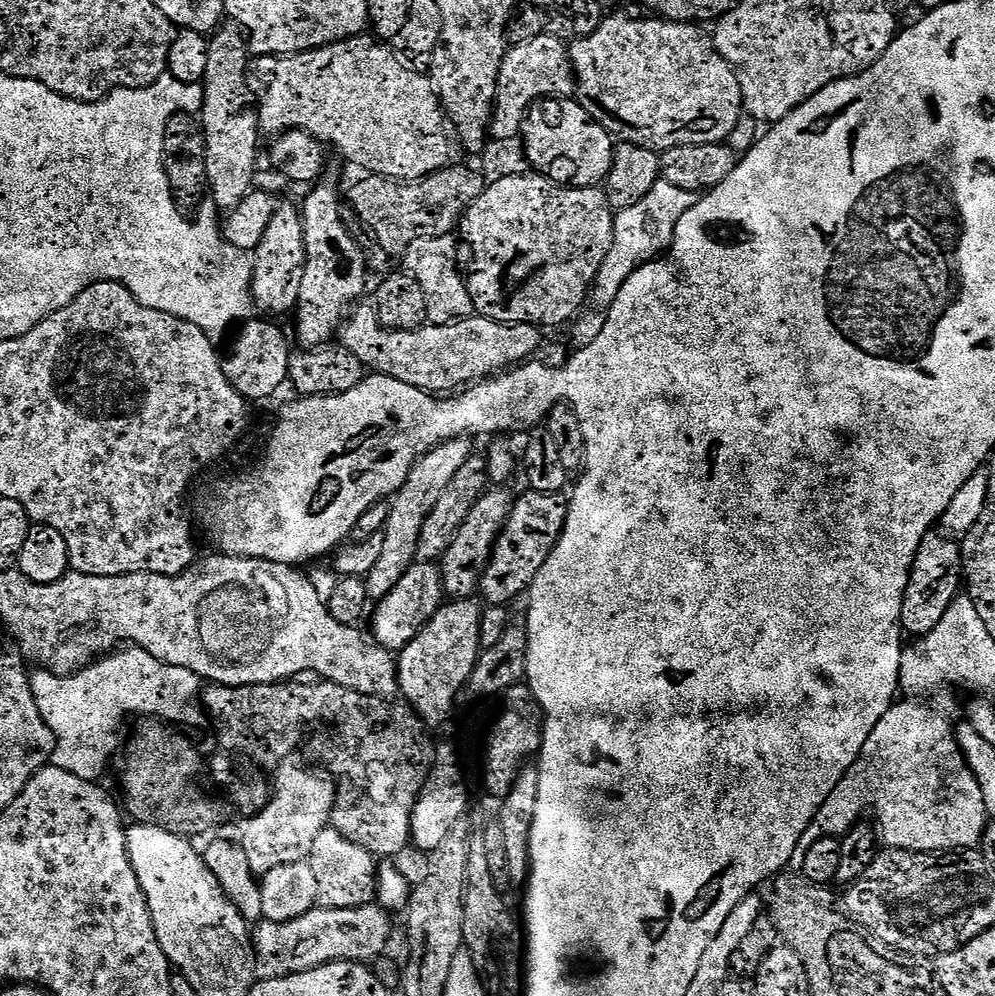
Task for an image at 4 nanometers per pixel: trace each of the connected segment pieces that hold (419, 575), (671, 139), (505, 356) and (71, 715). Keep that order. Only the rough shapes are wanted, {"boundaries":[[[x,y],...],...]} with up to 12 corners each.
{"boundaries":[[[414,562],[370,612],[398,654],[445,600],[439,567]],[[605,15],[575,95],[617,141],[719,144],[742,86],[696,22]],[[363,304],[339,343],[365,369],[448,394],[531,361],[542,332],[473,314],[413,332]],[[135,646],[36,670],[51,767],[100,776],[127,716],[188,730],[200,677]]]}

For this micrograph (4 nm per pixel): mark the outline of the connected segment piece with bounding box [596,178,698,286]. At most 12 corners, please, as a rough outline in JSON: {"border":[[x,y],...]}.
{"border":[[662,178],[615,213],[614,242],[598,270],[622,285],[667,252],[697,193]]}

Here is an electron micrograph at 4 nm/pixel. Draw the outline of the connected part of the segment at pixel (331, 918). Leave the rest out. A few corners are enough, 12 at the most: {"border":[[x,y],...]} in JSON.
{"border":[[311,908],[252,932],[265,977],[383,957],[392,920],[365,908]]}

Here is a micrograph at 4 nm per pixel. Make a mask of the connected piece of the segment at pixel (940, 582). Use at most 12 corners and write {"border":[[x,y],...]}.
{"border":[[933,530],[908,575],[900,627],[923,638],[962,588],[960,544]]}

